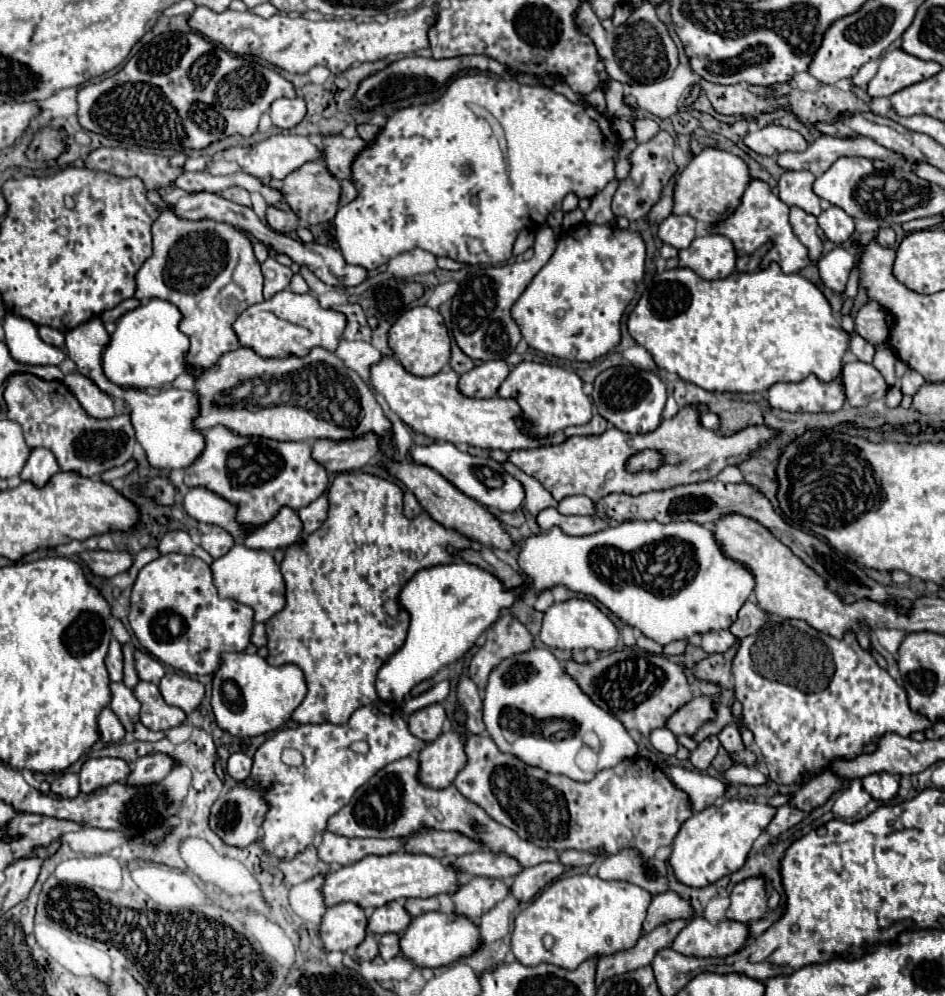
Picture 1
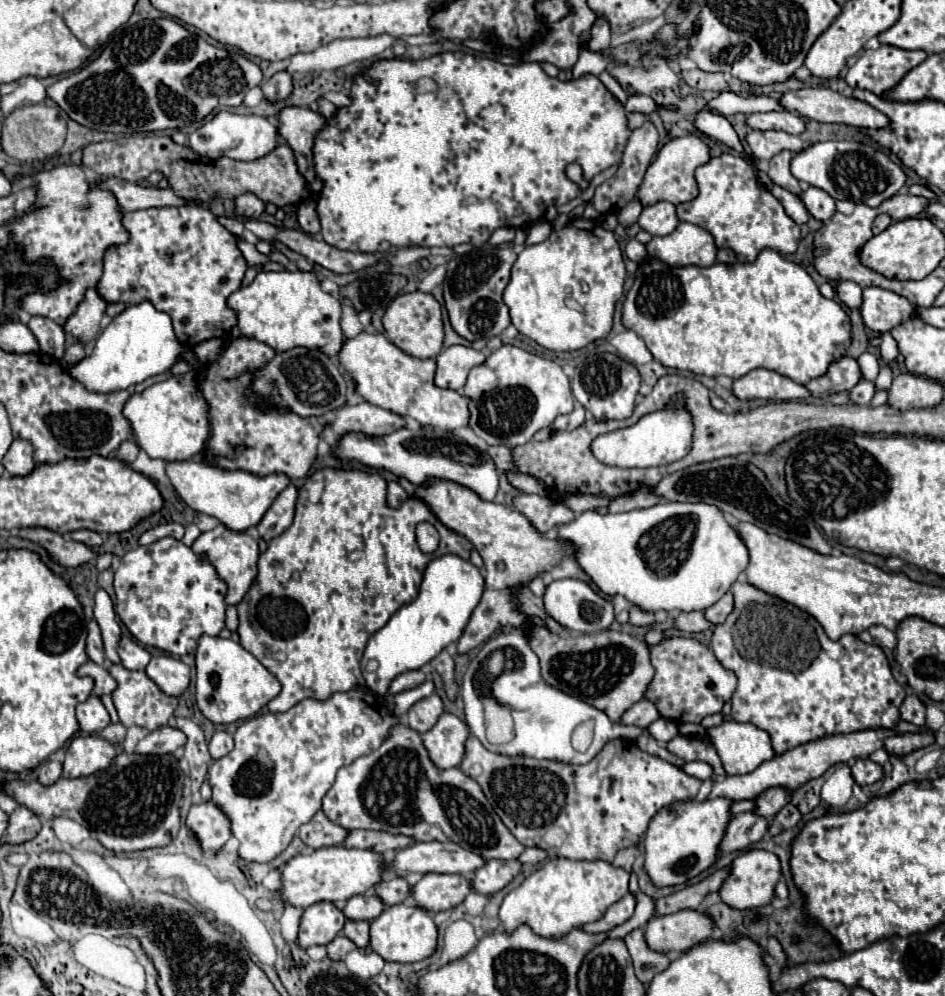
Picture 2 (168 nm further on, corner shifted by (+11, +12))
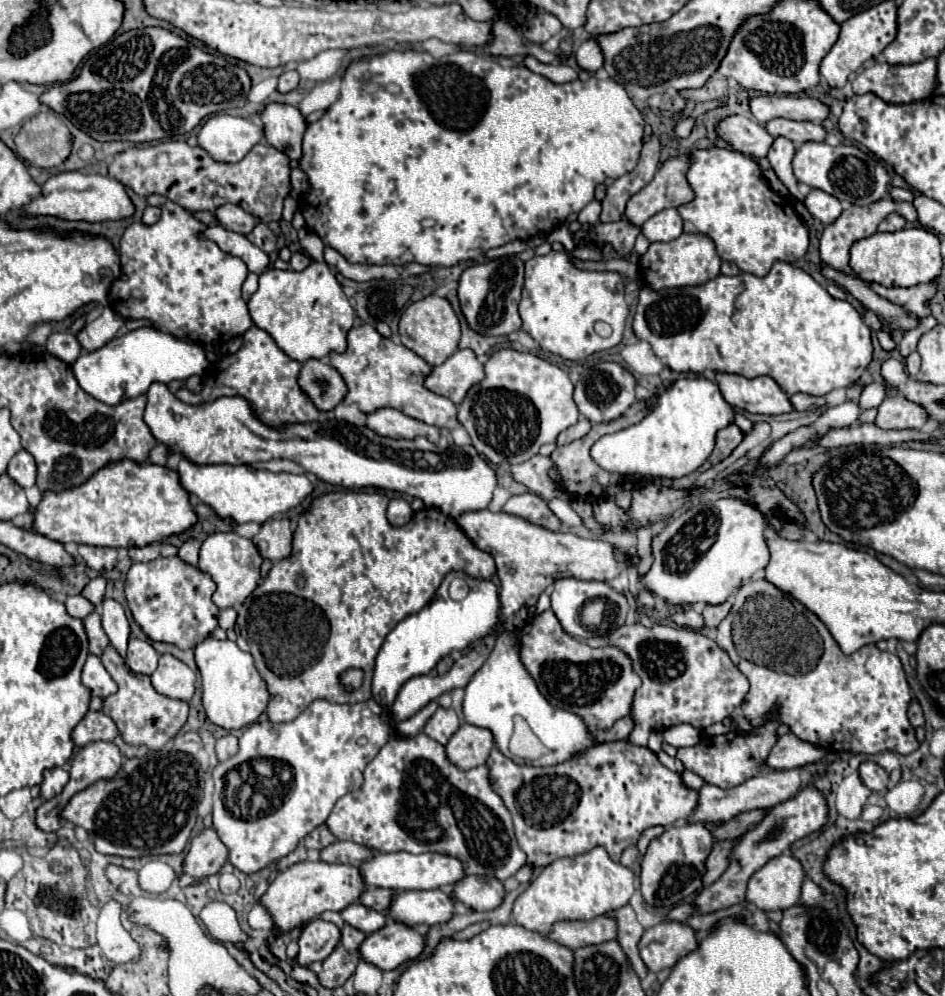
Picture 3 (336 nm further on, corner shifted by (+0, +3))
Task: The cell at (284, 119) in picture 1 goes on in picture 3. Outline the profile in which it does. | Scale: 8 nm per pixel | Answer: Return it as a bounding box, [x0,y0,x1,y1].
[279,71,299,93]

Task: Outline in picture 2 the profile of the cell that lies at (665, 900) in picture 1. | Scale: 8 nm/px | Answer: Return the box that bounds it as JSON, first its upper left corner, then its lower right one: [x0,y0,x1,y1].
[582,892,636,932]

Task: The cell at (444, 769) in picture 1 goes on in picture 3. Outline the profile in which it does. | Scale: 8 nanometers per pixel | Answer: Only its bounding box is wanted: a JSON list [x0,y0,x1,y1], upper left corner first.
[445,723,495,769]

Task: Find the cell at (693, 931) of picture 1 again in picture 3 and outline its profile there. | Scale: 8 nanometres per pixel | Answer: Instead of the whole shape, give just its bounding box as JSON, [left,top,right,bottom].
[639,921,697,973]

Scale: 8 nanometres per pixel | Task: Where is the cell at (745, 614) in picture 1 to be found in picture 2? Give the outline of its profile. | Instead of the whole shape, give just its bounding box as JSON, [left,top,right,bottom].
[704,592,734,624]

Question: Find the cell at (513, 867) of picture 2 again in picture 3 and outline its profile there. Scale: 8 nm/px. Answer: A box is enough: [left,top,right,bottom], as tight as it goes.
[451,875,503,911]

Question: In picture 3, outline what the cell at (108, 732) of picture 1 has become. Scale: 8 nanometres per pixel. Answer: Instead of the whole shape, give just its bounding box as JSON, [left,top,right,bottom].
[71,711,117,747]

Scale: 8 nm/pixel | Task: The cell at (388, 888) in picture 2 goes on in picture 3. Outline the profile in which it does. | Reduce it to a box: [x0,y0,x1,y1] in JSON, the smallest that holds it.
[359,885,393,913]

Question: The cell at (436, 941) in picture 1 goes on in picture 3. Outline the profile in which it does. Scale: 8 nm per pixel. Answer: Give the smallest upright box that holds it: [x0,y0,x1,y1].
[359,921,423,971]

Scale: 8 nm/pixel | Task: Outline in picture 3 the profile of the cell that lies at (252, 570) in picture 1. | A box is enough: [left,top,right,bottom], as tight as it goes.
[199,533,263,607]

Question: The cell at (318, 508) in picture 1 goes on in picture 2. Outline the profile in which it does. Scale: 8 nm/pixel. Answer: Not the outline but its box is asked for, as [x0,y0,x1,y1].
[256,484,298,540]

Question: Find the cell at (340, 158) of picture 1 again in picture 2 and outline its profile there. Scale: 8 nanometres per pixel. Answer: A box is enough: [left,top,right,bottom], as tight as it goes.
[280,108,326,182]

